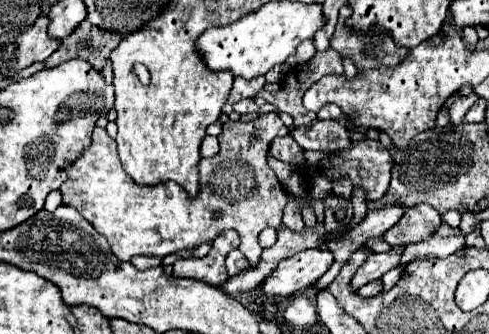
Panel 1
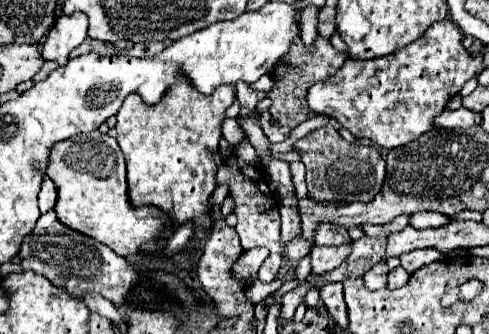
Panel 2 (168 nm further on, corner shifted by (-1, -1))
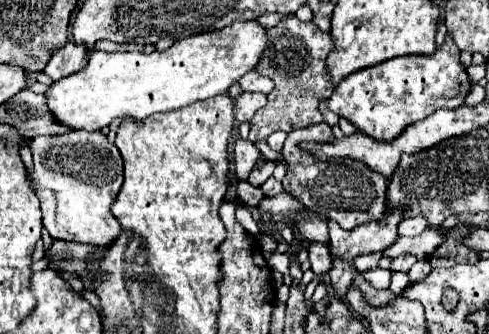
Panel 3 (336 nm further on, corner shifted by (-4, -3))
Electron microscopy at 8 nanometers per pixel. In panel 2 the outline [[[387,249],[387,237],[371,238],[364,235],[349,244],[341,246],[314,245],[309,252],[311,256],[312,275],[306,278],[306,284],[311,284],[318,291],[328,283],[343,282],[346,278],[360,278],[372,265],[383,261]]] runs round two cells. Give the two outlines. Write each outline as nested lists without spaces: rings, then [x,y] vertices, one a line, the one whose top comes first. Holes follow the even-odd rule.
[[[364,235],[352,242],[352,253],[335,270],[323,275],[310,275],[306,284],[318,291],[328,283],[343,282],[346,278],[360,278],[372,265],[383,261],[387,249],[387,237],[371,238]]]
[[[352,242],[341,246],[314,245],[311,256],[312,275],[323,275],[335,270],[352,253]]]

